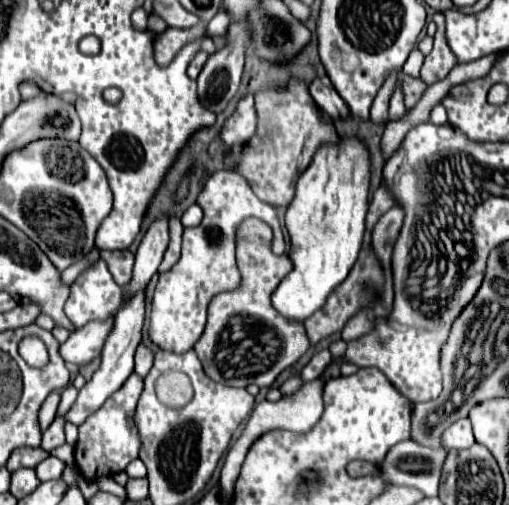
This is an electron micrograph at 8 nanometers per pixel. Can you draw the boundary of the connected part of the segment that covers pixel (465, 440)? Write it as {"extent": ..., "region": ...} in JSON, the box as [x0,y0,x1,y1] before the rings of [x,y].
{"extent":[442,418,476,450],"region":[[[468,418],[456,420],[442,434],[442,446],[446,450],[466,450],[466,448],[470,448],[474,444],[476,444],[476,440],[472,436],[472,426],[470,426],[470,420]]]}

